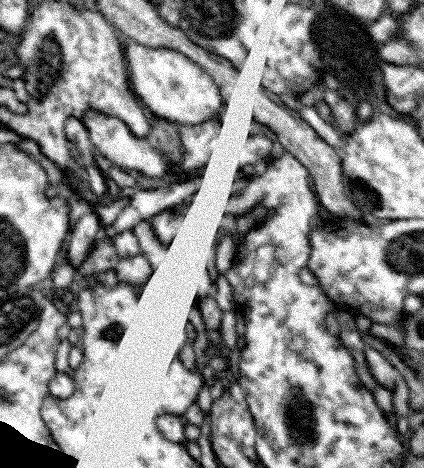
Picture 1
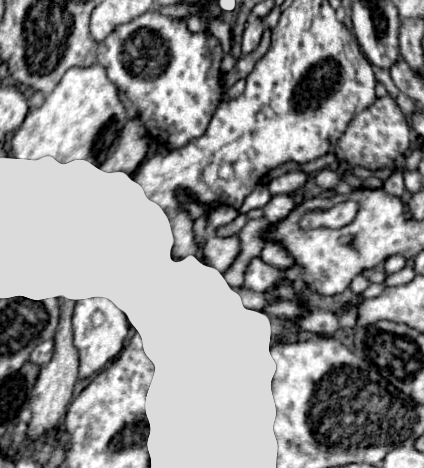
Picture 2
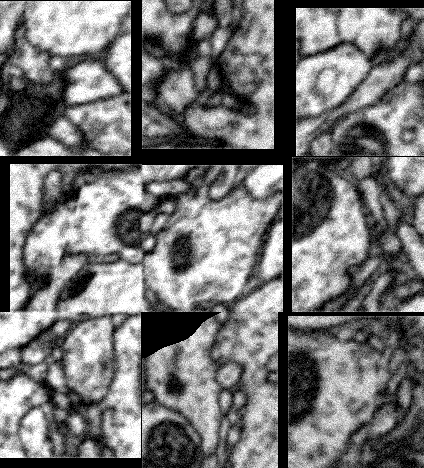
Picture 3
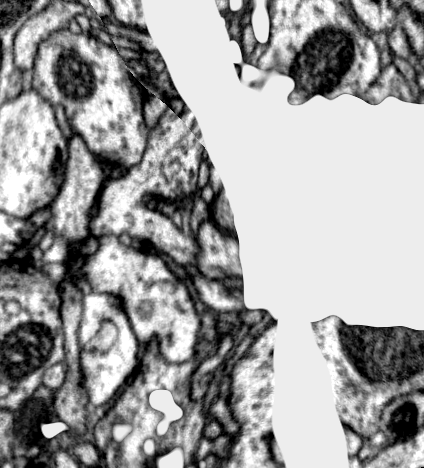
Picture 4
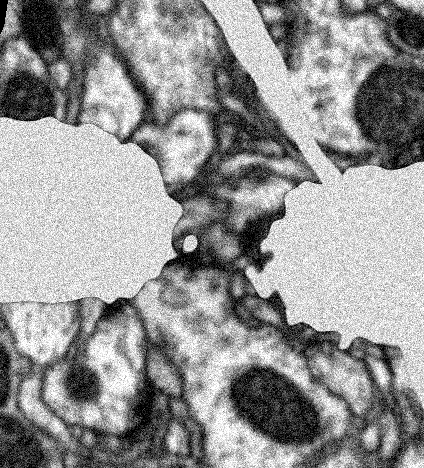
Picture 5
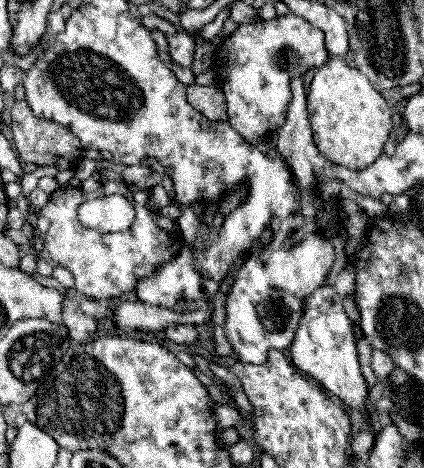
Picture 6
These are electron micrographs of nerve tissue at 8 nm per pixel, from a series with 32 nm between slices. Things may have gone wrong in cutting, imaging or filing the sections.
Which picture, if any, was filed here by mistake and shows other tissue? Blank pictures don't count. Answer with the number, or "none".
none

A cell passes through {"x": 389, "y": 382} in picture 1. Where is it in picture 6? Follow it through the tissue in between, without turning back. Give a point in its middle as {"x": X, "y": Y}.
{"x": 181, "y": 47}

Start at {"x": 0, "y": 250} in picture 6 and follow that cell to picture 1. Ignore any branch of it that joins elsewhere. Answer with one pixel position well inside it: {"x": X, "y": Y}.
{"x": 61, "y": 385}

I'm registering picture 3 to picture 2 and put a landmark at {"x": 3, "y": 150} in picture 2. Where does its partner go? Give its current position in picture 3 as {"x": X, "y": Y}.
{"x": 93, "y": 63}

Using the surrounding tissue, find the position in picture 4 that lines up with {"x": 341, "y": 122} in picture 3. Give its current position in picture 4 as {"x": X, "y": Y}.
{"x": 62, "y": 347}

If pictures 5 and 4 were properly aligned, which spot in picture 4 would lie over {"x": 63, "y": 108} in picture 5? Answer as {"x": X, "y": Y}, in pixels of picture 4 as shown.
{"x": 62, "y": 346}

